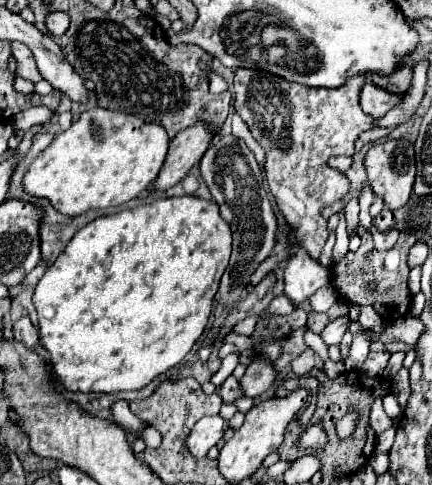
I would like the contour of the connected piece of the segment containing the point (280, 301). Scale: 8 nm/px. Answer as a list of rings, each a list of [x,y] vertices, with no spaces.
[[[285,295],[275,297],[267,307],[267,315],[289,315],[291,311],[293,311],[293,305]]]

